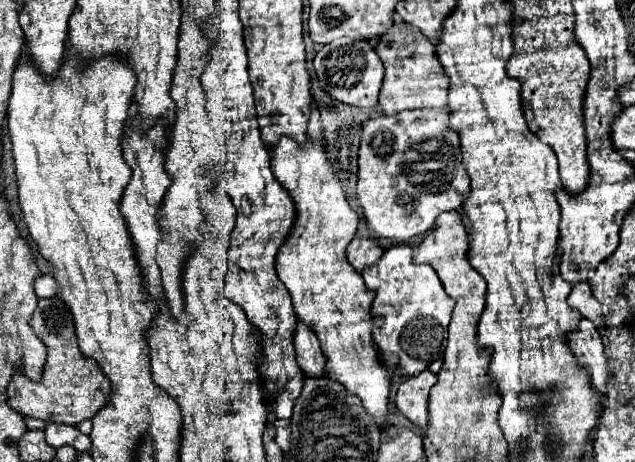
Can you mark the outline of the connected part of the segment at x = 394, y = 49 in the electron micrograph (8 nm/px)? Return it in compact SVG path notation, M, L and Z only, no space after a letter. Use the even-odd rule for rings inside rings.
M407 24L403 28L393 26L381 36L379 46L375 48L385 66L383 88L379 92L379 106L383 114L399 114L403 110L417 108L443 108L447 102L447 80L441 74L441 64L433 54L435 44L415 26Z

